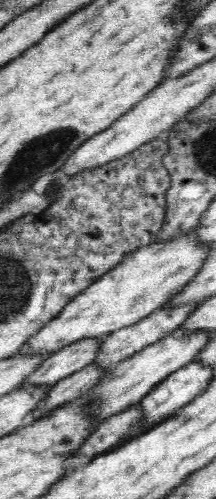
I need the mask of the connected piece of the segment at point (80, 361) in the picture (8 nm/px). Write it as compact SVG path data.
M85 337L65 345L47 356L41 366L25 378L23 385L49 385L49 388L55 386L60 380L92 364L99 354L101 342L101 337Z

